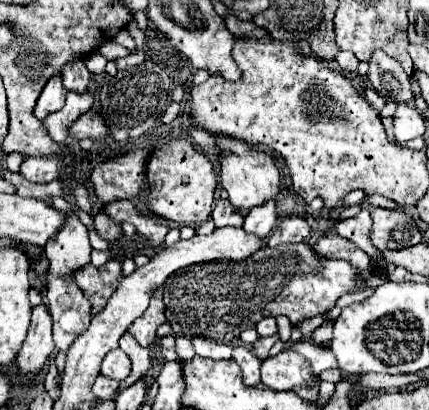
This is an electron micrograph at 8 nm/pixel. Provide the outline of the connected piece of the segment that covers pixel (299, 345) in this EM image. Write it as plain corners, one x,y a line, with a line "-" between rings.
291,342
287,346
287,350
305,356
309,360
309,364
311,364
315,374
321,374
327,368
337,368
337,360
333,358
331,350
323,348
323,346
317,346
313,342

